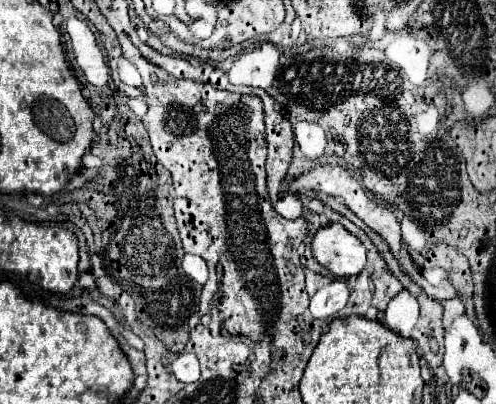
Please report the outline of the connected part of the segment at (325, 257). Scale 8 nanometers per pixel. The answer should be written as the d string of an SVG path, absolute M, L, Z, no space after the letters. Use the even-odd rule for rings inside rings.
M337 222L315 232L311 252L321 266L339 278L357 276L365 268L365 246Z

